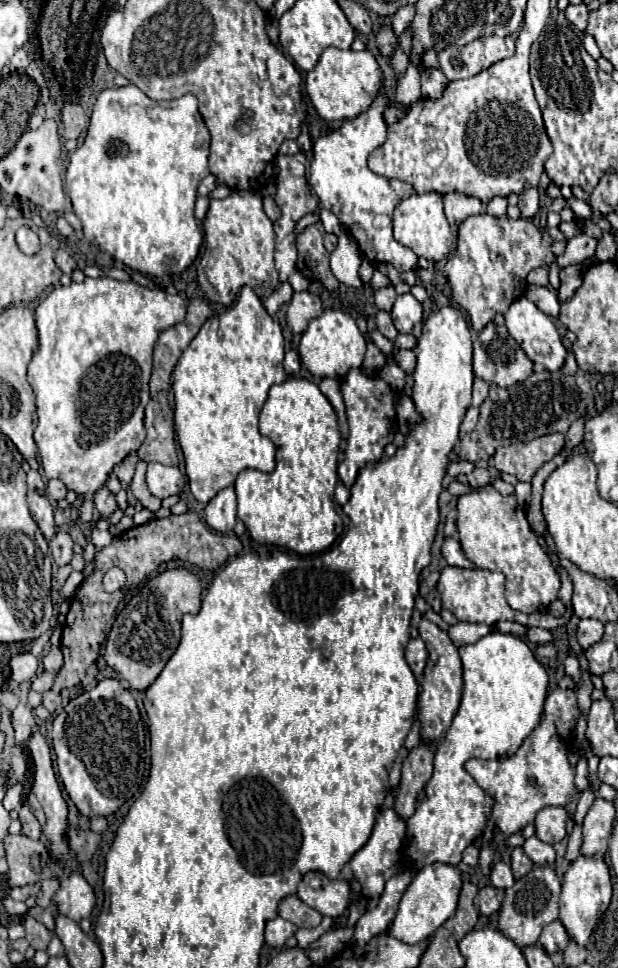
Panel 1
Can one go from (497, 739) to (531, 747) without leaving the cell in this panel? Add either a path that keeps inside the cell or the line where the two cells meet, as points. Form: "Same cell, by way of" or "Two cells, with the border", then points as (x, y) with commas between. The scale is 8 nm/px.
Two cells, with the border (486, 793), (476, 784), (474, 778), (468, 774), (464, 764), (472, 758), (501, 760), (513, 756), (522, 745), (522, 742), (540, 725), (547, 695)

